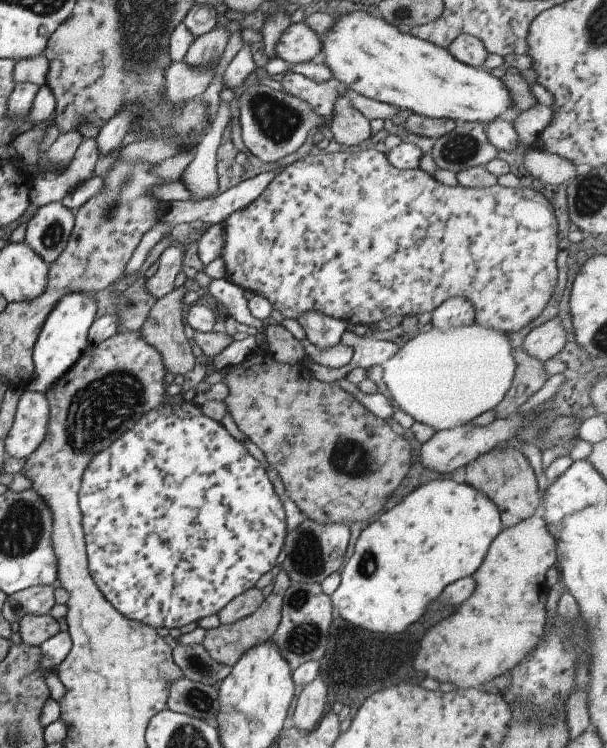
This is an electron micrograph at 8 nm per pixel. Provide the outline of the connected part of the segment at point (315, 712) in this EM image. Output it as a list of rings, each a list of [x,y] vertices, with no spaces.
[[[319,675],[315,676],[309,684],[301,687],[302,690],[297,696],[295,708],[291,714],[291,722],[297,730],[311,732],[325,712],[327,690]]]

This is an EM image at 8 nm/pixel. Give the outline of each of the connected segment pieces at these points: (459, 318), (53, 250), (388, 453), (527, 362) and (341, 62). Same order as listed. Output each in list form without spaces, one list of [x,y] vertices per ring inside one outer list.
[[[451,296],[431,311],[429,322],[431,328],[437,328],[441,332],[469,326],[474,322],[474,308],[469,304],[469,300],[461,296]]]
[[[60,202],[47,203],[26,223],[24,243],[51,264],[63,252],[74,224],[74,215]]]
[[[255,348],[241,362],[223,371],[225,374],[223,374],[224,378],[221,382],[229,388],[227,396],[223,399],[225,412],[229,414],[237,428],[246,436],[246,439],[255,444],[262,452],[265,463],[276,471],[283,485],[284,496],[287,496],[297,506],[299,512],[305,518],[309,518],[317,524],[345,523],[349,525],[352,522],[365,522],[365,520],[369,520],[371,516],[375,516],[377,512],[383,510],[387,498],[393,494],[393,490],[399,486],[401,478],[409,470],[407,460],[411,460],[411,446],[407,446],[407,440],[401,436],[401,432],[396,427],[392,427],[390,421],[377,418],[371,412],[368,412],[357,402],[357,398],[353,398],[349,392],[341,390],[335,381],[325,383],[313,378],[304,363],[289,366],[288,364],[275,362],[271,355],[263,349]]]
[[[521,345],[516,347],[513,352],[515,358],[515,372],[513,372],[513,380],[511,386],[507,388],[505,396],[497,406],[493,406],[494,418],[504,419],[512,416],[517,408],[531,396],[535,394],[549,376],[545,374],[543,362],[537,358],[531,358],[523,352]]]
[[[361,10],[333,18],[331,28],[319,35],[323,64],[352,95],[407,109],[421,116],[458,122],[489,124],[513,108],[509,90],[484,67],[461,64],[445,48],[401,33],[379,15]]]

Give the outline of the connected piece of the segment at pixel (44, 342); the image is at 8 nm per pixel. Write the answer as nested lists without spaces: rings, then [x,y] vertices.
[[[83,292],[65,294],[47,314],[43,326],[31,349],[33,360],[33,376],[24,389],[33,392],[47,392],[70,366],[73,366],[87,346],[87,330],[91,326],[97,312],[97,302],[94,295]]]

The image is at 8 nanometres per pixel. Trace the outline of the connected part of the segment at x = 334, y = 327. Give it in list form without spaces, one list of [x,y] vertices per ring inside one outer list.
[[[313,310],[303,312],[301,316],[295,318],[295,321],[303,330],[305,340],[315,348],[319,348],[319,350],[325,350],[325,348],[339,343],[341,334],[348,328],[345,321],[331,318],[326,314],[317,313]]]

